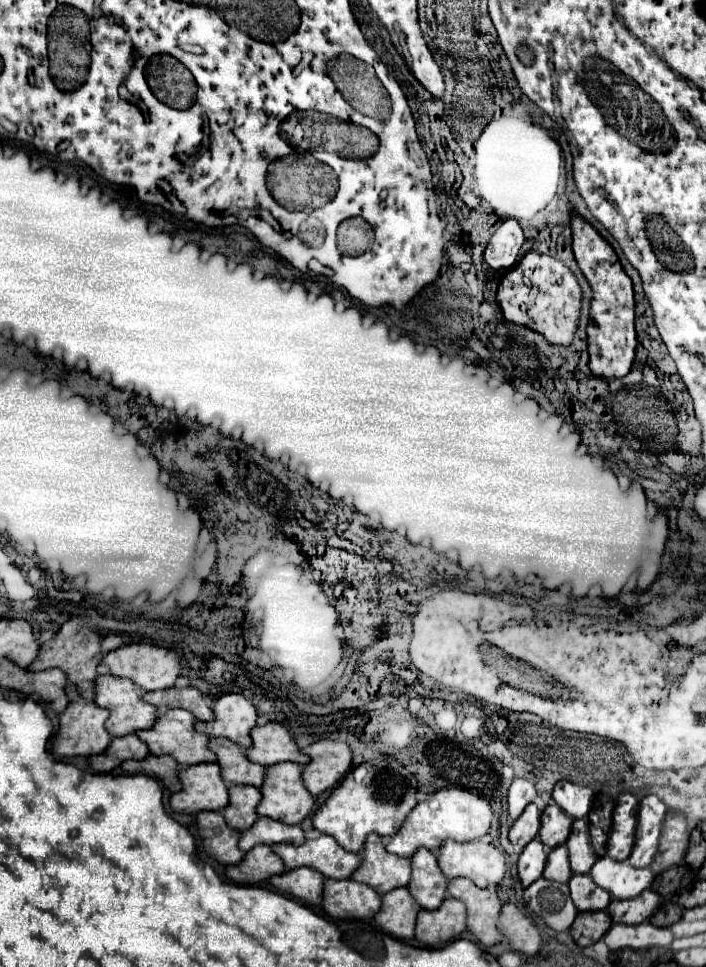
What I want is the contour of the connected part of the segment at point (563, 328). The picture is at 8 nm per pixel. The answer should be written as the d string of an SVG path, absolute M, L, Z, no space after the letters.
M527 253L499 283L497 301L505 319L541 333L551 345L567 347L577 333L583 291L571 269L551 255Z

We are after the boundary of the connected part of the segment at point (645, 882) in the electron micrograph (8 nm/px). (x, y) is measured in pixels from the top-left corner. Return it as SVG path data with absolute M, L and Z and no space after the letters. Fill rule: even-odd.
M609 857L597 859L589 875L599 887L605 887L613 899L633 899L653 883L651 869L639 869L627 861L617 863Z

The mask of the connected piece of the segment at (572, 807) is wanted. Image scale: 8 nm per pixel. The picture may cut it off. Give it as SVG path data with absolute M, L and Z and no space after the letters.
M559 781L553 789L553 801L573 819L583 819L593 805L595 791L569 781Z

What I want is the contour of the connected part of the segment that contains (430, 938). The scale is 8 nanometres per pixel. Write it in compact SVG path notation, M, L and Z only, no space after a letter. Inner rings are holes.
M449 897L435 911L427 909L419 911L415 939L425 947L441 947L457 939L465 929L467 929L465 903Z

